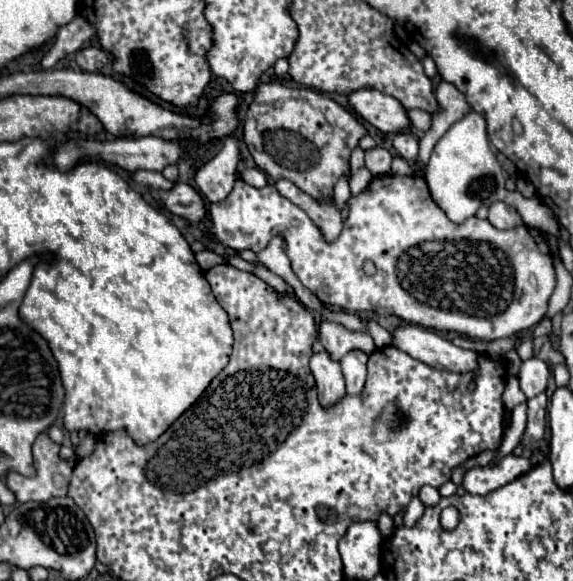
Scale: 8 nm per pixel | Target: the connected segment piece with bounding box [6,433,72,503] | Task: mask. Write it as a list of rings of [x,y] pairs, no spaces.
[[[40,433],[34,443],[34,477],[24,477],[10,473],[6,477],[8,489],[16,495],[20,503],[26,501],[46,501],[52,497],[66,496],[72,467],[68,461],[60,459],[60,445],[54,443],[46,433]]]

